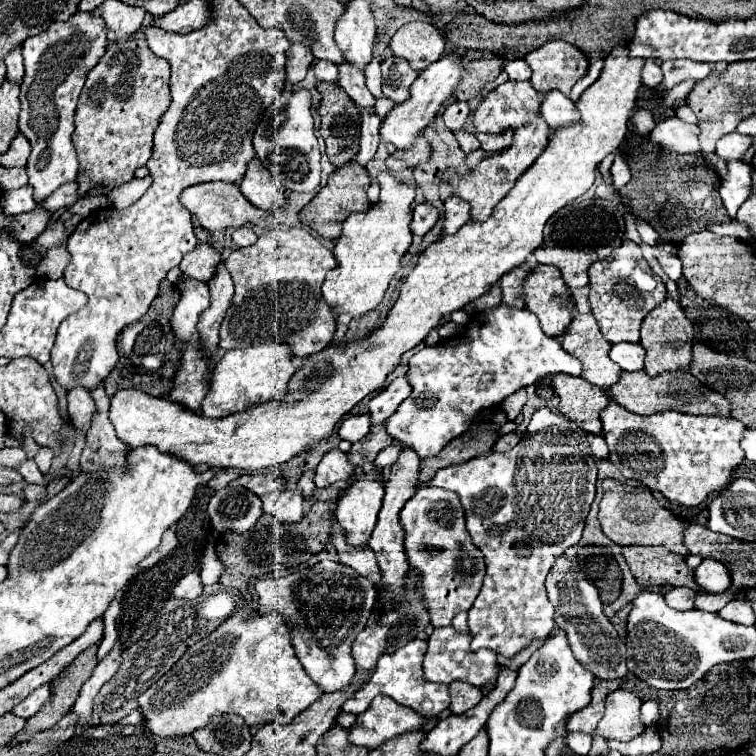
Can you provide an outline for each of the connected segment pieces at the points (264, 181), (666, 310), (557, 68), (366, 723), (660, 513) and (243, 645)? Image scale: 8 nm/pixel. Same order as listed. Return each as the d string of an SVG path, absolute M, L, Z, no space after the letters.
M253 159L247 167L245 179L239 183L245 199L261 211L277 211L287 209L287 191L271 183L269 169L263 169L259 159Z
M665 299L661 301L649 315L643 319L641 325L641 341L645 349L645 371L649 375L657 375L661 371L675 371L675 369L687 369L691 363L691 347L693 347L693 325L685 317L683 309L673 301Z
M549 41L527 53L525 61L533 69L531 83L541 95L561 91L565 97L569 97L571 87L585 75L589 65L587 57L565 41Z
M377 695L369 709L361 713L355 725L349 729L349 741L353 745L363 745L367 749L377 749L385 741L395 739L405 733L421 731L425 717L417 715L415 709L395 703L389 697Z
M603 479L603 497L599 503L599 523L603 533L617 545L663 545L673 553L687 555L681 545L681 521L659 505L649 489L631 489L615 479Z
M239 611L229 617L223 625L219 625L209 637L191 645L187 653L167 671L153 687L139 695L139 709L145 717L145 729L159 737L175 737L175 735L191 735L195 729L207 725L209 717L235 713L245 719L249 725L265 725L265 723L291 723L301 711L305 711L311 703L321 697L319 687L305 675L301 667L291 639L287 631L287 623L283 615L269 613L251 619L247 611Z

